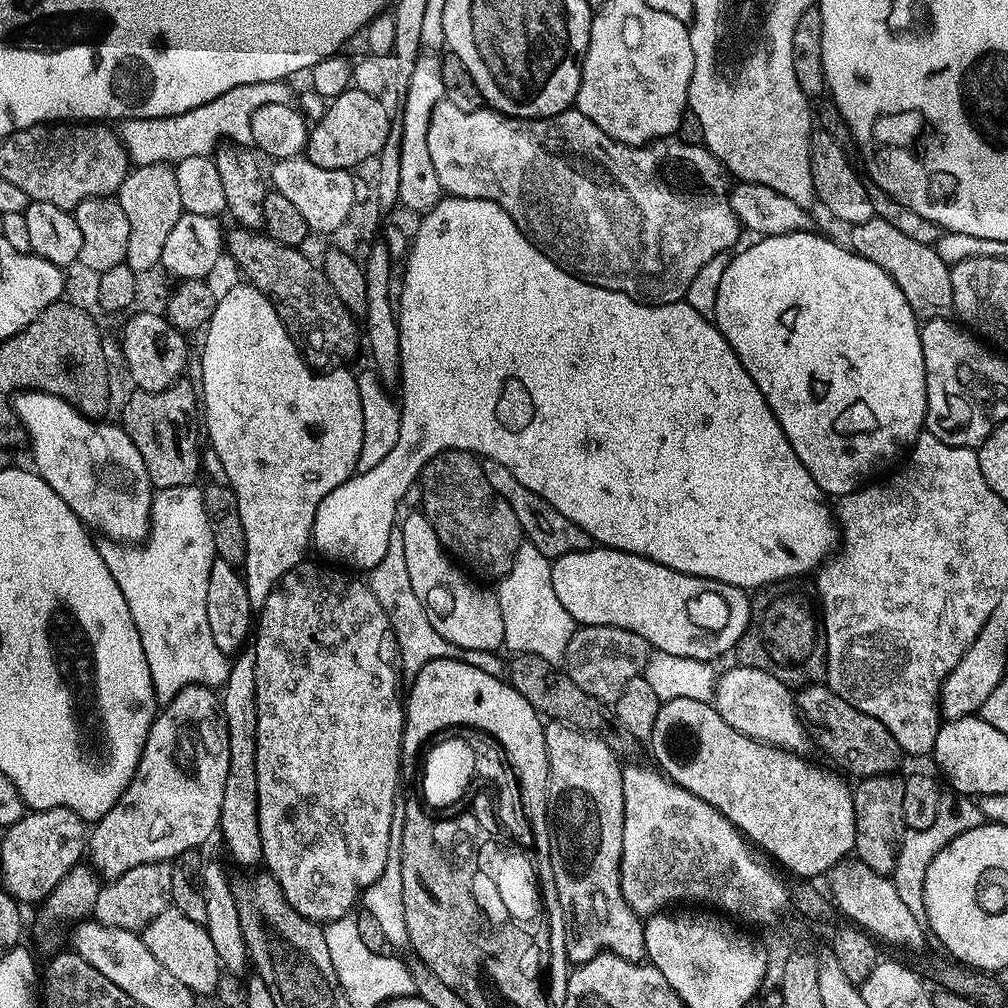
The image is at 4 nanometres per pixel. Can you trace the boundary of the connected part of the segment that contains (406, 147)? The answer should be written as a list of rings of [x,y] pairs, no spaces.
[[[420,54],[410,76],[409,89],[402,100],[404,114],[401,126],[401,190],[399,203],[423,214],[442,199],[440,183],[430,162],[430,146],[426,146],[426,134],[430,130],[430,114],[439,100],[444,99],[442,90],[441,57],[436,54]]]

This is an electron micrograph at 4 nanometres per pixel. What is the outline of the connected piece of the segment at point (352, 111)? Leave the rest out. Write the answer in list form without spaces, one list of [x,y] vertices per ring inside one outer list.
[[[351,86],[341,96],[331,97],[322,118],[311,125],[306,158],[314,166],[349,170],[356,170],[363,160],[376,158],[386,142],[390,123],[384,102],[379,96],[362,94],[362,90]]]

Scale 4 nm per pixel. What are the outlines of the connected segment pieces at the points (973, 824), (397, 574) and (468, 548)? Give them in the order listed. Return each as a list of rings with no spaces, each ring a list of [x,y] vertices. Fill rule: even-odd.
[[[948,790],[940,797],[938,818],[934,818],[931,826],[926,826],[926,830],[905,831],[896,855],[896,868],[892,871],[890,879],[892,885],[898,890],[898,898],[902,898],[902,902],[906,906],[910,906],[910,914],[914,914],[914,918],[918,918],[921,926],[927,925],[928,922],[924,887],[926,886],[926,870],[930,870],[930,862],[934,862],[936,855],[947,844],[954,842],[954,838],[958,838],[958,834],[971,828],[977,828],[980,824],[985,823],[985,820],[979,803],[973,797]]]
[[[394,530],[390,534],[390,546],[386,546],[386,558],[382,558],[382,562],[378,562],[378,566],[374,569],[371,569],[370,576],[372,576],[372,580],[370,579],[370,587],[372,589],[372,593],[374,594],[374,598],[378,598],[378,602],[382,606],[382,610],[386,610],[386,614],[388,615],[388,621],[390,622],[390,626],[394,630],[394,634],[396,635],[396,644],[400,648],[400,659],[398,661],[399,667],[403,669],[405,673],[415,674],[422,670],[422,666],[426,666],[426,662],[430,662],[431,660],[437,660],[438,658],[446,658],[447,656],[451,656],[458,660],[467,660],[469,662],[474,661],[478,666],[478,670],[486,670],[486,674],[490,674],[491,676],[499,676],[503,677],[506,672],[506,664],[502,659],[499,660],[499,655],[496,652],[478,652],[476,653],[474,650],[465,650],[464,648],[459,648],[458,646],[454,646],[450,642],[446,642],[446,638],[442,638],[442,634],[438,634],[438,630],[434,630],[434,626],[430,626],[430,618],[426,618],[426,610],[422,610],[422,602],[418,602],[418,594],[414,594],[414,586],[410,586],[410,570],[406,570],[406,554],[402,550],[402,534],[399,530]]]
[[[440,452],[420,471],[419,488],[419,507],[434,526],[444,551],[480,576],[503,578],[514,566],[524,532],[518,518],[514,518],[514,510],[510,510],[510,502],[486,482],[480,460],[470,452]]]

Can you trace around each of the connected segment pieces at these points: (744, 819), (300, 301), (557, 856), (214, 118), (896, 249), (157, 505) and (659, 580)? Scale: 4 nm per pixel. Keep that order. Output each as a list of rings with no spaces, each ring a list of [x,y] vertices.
[[[674,698],[673,700],[663,701],[658,710],[658,722],[654,722],[650,747],[652,747],[653,754],[656,755],[657,762],[655,761],[655,763],[658,765],[659,771],[663,772],[669,780],[682,785],[690,794],[702,798],[711,808],[717,808],[735,828],[739,828],[744,833],[745,837],[757,849],[765,848],[782,867],[789,868],[796,875],[796,878],[812,878],[808,876],[820,876],[823,872],[824,875],[831,873],[832,869],[856,847],[856,815],[854,814],[854,802],[852,801],[853,789],[850,784],[848,788],[847,782],[849,783],[849,781],[843,775],[837,774],[835,771],[832,771],[833,773],[827,772],[826,769],[819,768],[818,765],[804,760],[808,758],[803,755],[787,748],[776,748],[772,744],[764,744],[761,740],[750,738],[746,734],[738,734],[738,730],[734,730],[717,714],[711,703],[695,701],[692,698]]]
[[[232,226],[232,229],[227,229],[226,232],[226,252],[232,256],[234,262],[240,268],[240,275],[249,284],[253,284],[255,288],[266,297],[266,299],[274,306],[274,310],[278,314],[278,318],[284,321],[285,328],[288,329],[292,341],[302,349],[302,355],[309,365],[320,366],[324,360],[324,356],[352,356],[356,352],[356,336],[358,340],[358,320],[352,315],[350,310],[346,310],[346,306],[340,301],[338,293],[332,289],[332,284],[324,274],[323,267],[319,263],[311,264],[306,257],[303,256],[303,251],[300,248],[287,248],[285,244],[274,242],[263,231],[253,230],[251,228],[242,228],[239,226]]]
[[[560,720],[545,723],[544,737],[548,751],[548,829],[550,830],[550,862],[554,870],[554,886],[558,890],[558,898],[564,911],[564,945],[569,961],[573,965],[584,964],[602,952],[613,952],[627,960],[637,962],[645,959],[644,951],[644,920],[637,916],[636,911],[626,902],[620,885],[620,859],[622,858],[622,826],[624,825],[624,803],[622,802],[622,760],[610,746],[606,746],[604,737],[595,732],[583,732],[564,724]]]
[[[271,80],[270,82],[250,82],[242,86],[234,86],[234,90],[226,90],[218,98],[214,98],[202,106],[194,106],[194,110],[186,110],[186,114],[119,121],[118,135],[120,141],[124,144],[124,149],[128,152],[129,161],[136,166],[142,164],[172,164],[195,156],[212,156],[223,140],[248,146],[252,144],[250,122],[254,118],[258,106],[292,104],[294,92],[292,96],[290,85],[291,83],[282,80]]]
[[[877,215],[861,224],[851,225],[849,232],[852,233],[849,234],[847,243],[852,251],[874,262],[874,266],[882,266],[882,270],[886,270],[886,274],[894,278],[894,286],[902,290],[916,317],[935,320],[953,315],[954,286],[950,286],[952,269],[949,264],[942,262],[933,245],[923,244],[909,238],[907,234],[901,234],[894,226],[890,226],[890,222]]]
[[[187,484],[153,491],[152,526],[145,540],[135,544],[121,544],[118,540],[100,538],[95,541],[95,546],[102,554],[102,562],[106,562],[114,582],[118,582],[118,590],[122,590],[126,606],[130,606],[146,662],[150,666],[157,705],[170,703],[178,690],[191,684],[204,684],[213,690],[225,684],[230,660],[222,650],[218,650],[210,634],[210,618],[206,618],[210,566],[218,557],[214,550],[214,534],[210,534],[210,518],[206,518],[203,487]]]
[[[593,546],[585,552],[555,557],[552,560],[552,581],[558,602],[566,606],[566,614],[570,614],[577,625],[618,626],[646,638],[656,652],[681,655],[682,658],[715,661],[715,656],[735,649],[748,625],[750,596],[745,589],[723,584],[721,580],[676,572],[645,556],[621,552],[618,548]]]

